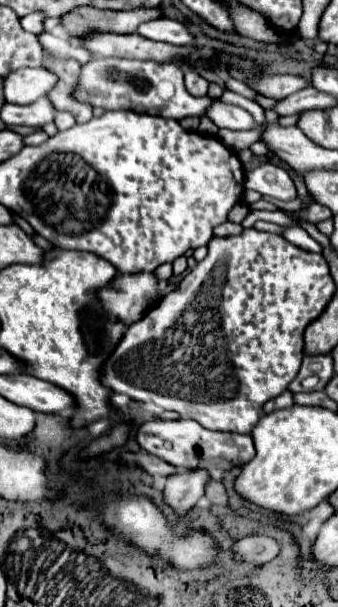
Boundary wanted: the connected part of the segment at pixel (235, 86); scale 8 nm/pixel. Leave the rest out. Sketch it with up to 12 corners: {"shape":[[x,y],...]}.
{"shape":[[232,77],[227,81],[229,91],[251,100],[261,96],[243,82]]}

